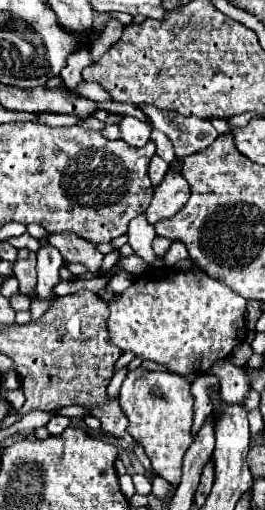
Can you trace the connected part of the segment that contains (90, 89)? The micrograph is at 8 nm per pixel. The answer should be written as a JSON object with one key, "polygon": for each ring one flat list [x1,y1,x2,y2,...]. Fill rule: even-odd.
{"polygon":[[82,81,78,87,80,87,80,89,78,89,78,93,80,93,80,95,84,95,86,99,92,99,92,101,110,101,110,95,108,95,104,89,100,89,100,85,98,85,98,83]]}

